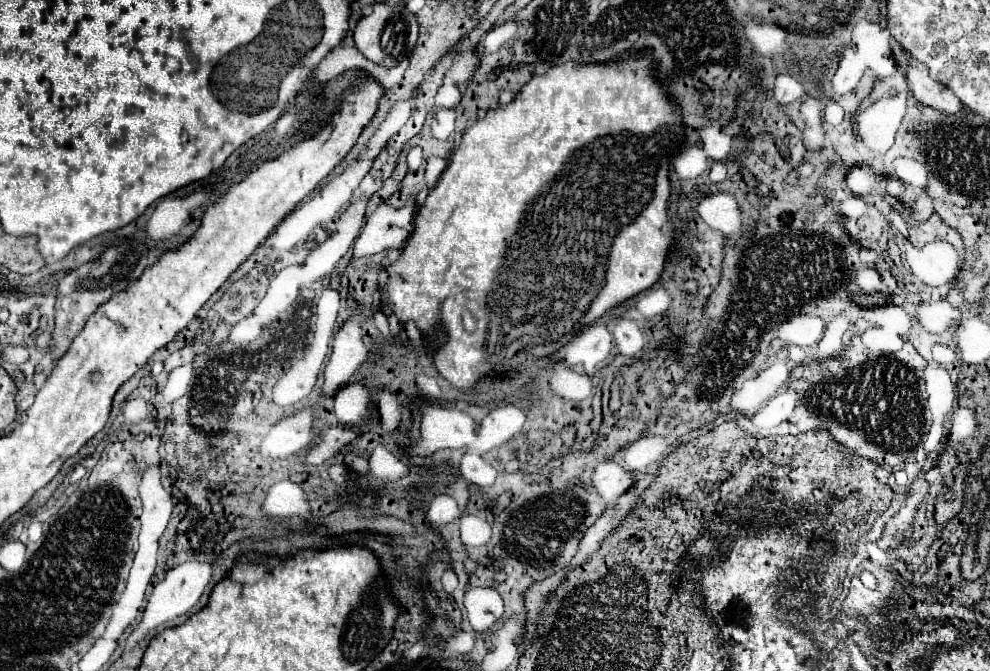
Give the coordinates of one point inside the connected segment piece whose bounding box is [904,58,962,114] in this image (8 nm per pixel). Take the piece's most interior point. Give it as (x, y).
(931, 93)

